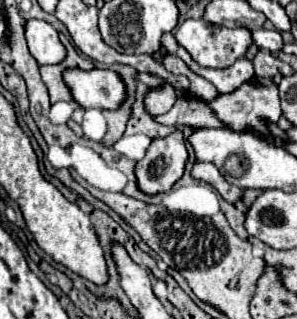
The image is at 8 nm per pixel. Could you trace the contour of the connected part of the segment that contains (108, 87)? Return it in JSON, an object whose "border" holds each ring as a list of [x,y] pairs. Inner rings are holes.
{"border":[[[68,69],[64,71],[64,81],[68,83],[68,87],[72,89],[74,101],[84,107],[84,109],[106,109],[106,111],[114,111],[118,109],[124,101],[126,101],[126,83],[124,79],[114,73],[114,71],[104,71],[104,69],[92,69],[92,71],[80,71],[80,69]]]}

